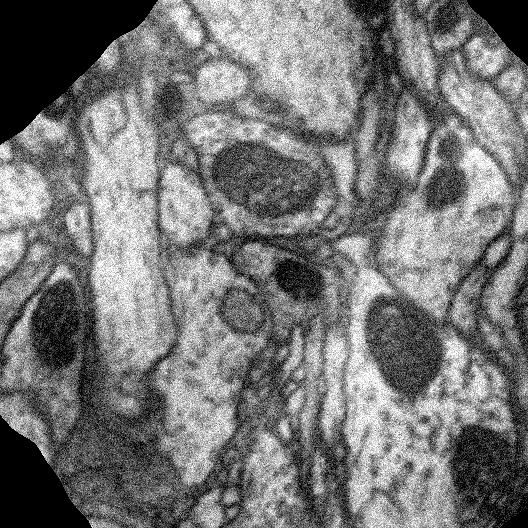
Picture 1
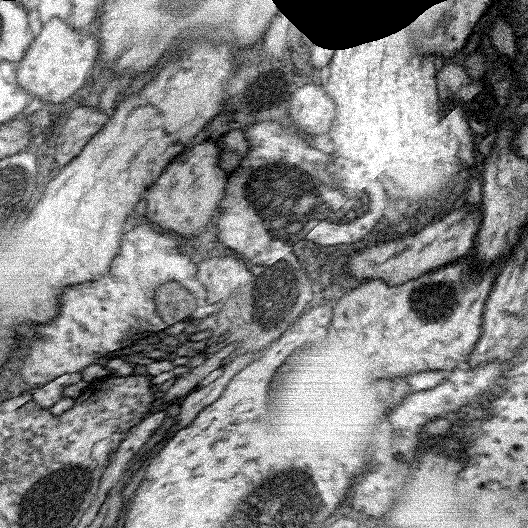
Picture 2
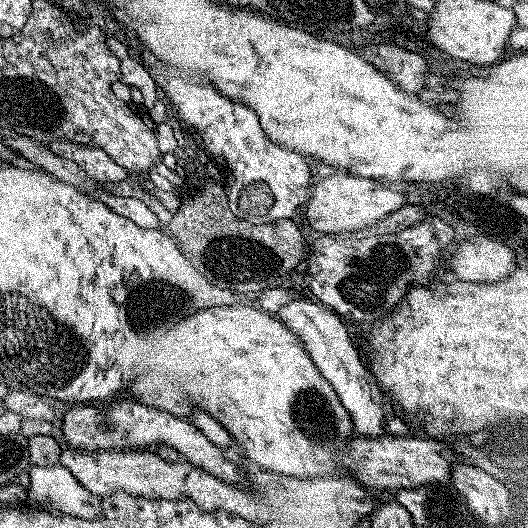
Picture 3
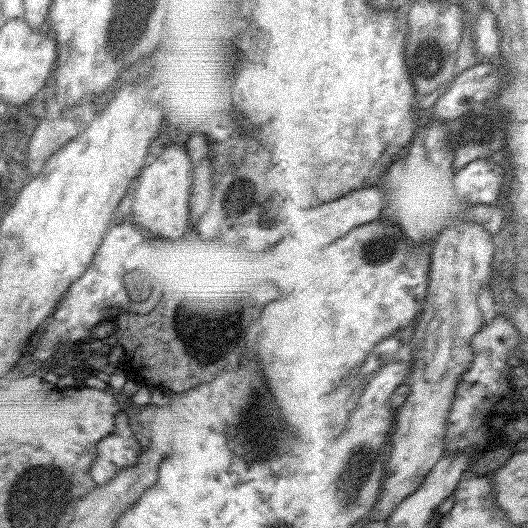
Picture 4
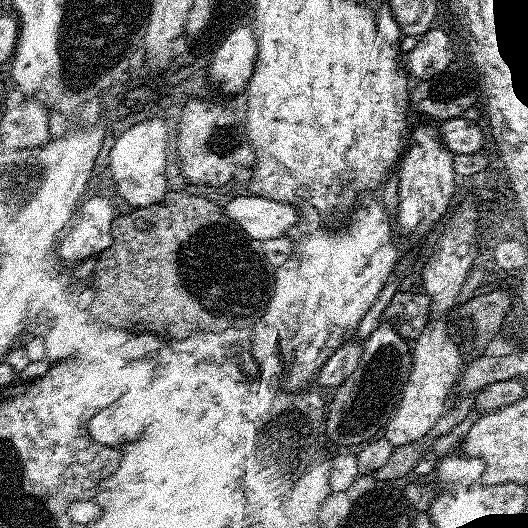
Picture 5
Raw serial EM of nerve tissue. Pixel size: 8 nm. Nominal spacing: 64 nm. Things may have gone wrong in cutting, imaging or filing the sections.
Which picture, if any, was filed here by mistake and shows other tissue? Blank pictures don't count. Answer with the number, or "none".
none

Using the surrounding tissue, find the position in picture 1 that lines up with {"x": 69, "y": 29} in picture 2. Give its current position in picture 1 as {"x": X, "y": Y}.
{"x": 4, "y": 170}

